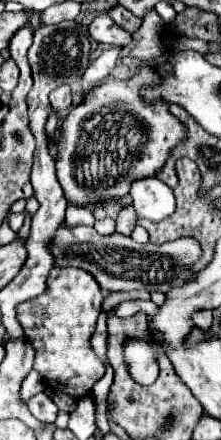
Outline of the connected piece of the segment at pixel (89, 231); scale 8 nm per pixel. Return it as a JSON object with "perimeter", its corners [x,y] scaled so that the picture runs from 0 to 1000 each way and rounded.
{"perimeter":[[[294,509],[258,523],[231,573],[249,582],[249,605],[348,605],[430,627],[457,655],[475,659],[665,659],[665,664],[738,664],[756,668],[765,655],[828,645],[837,636],[882,627],[864,600],[910,586],[910,559],[873,541],[819,541],[783,550],[747,550],[729,559],[701,555],[620,555],[602,541],[575,541],[538,527],[493,536],[439,532],[412,514],[348,514],[294,518]]]}

